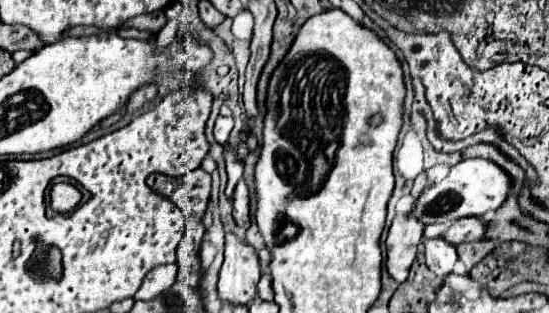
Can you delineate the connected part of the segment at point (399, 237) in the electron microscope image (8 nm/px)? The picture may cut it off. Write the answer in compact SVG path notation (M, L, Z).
M397 214L387 236L387 270L397 282L405 282L417 254L417 244L423 240L423 228L415 216Z

